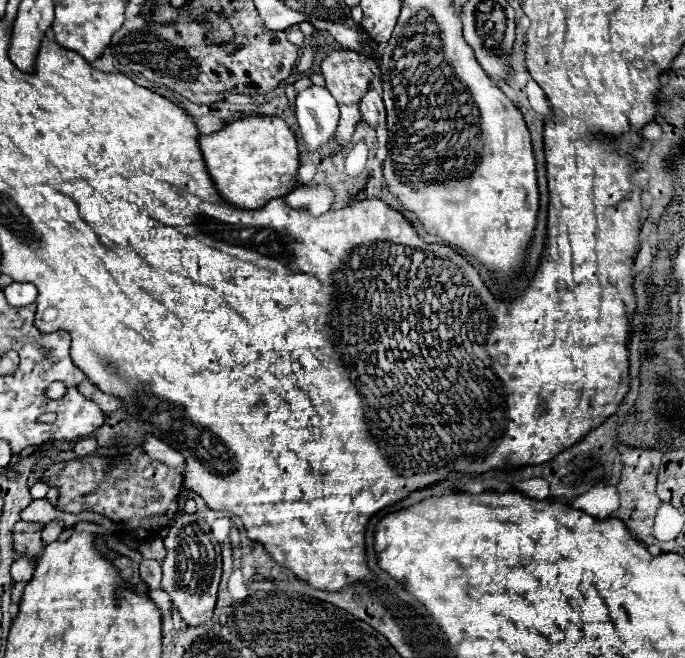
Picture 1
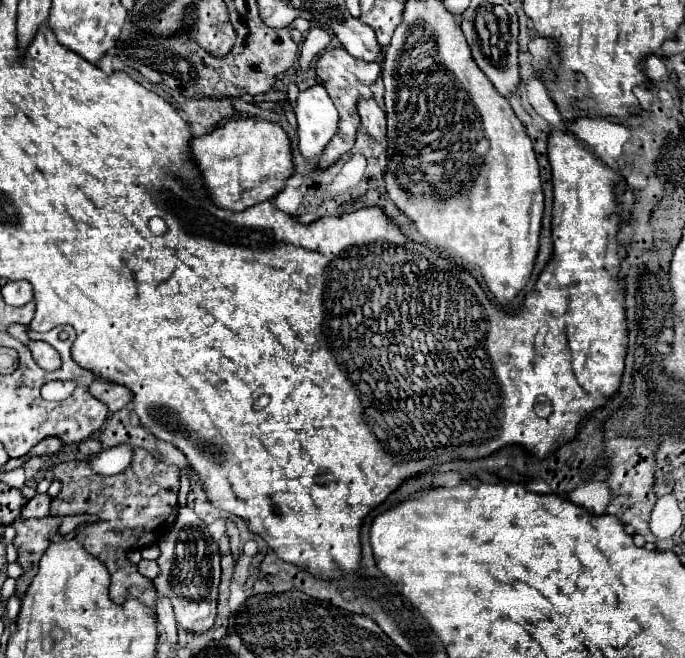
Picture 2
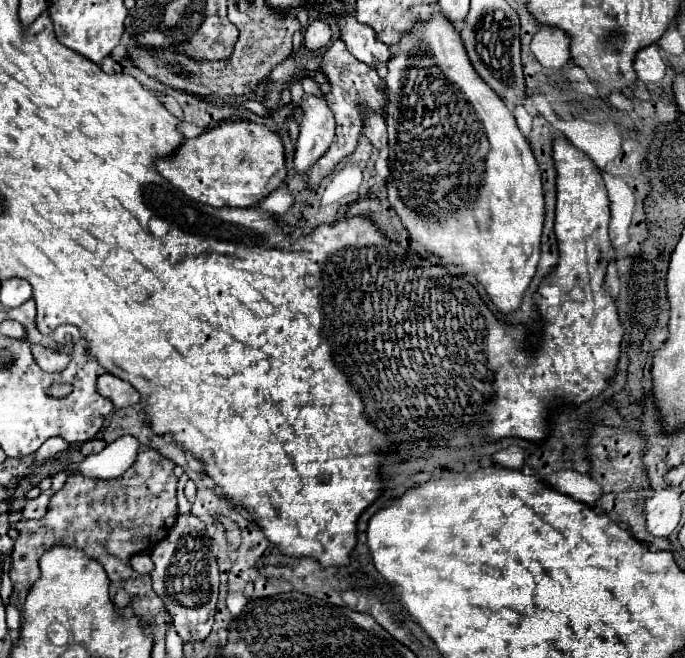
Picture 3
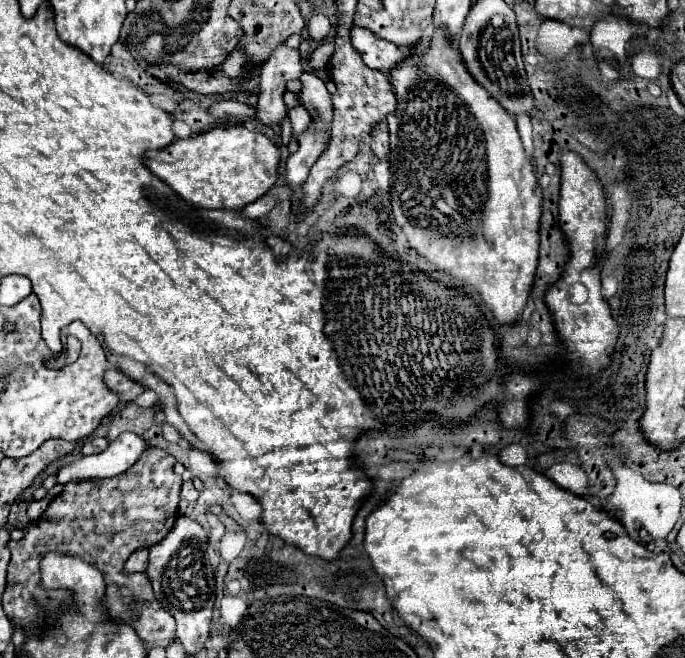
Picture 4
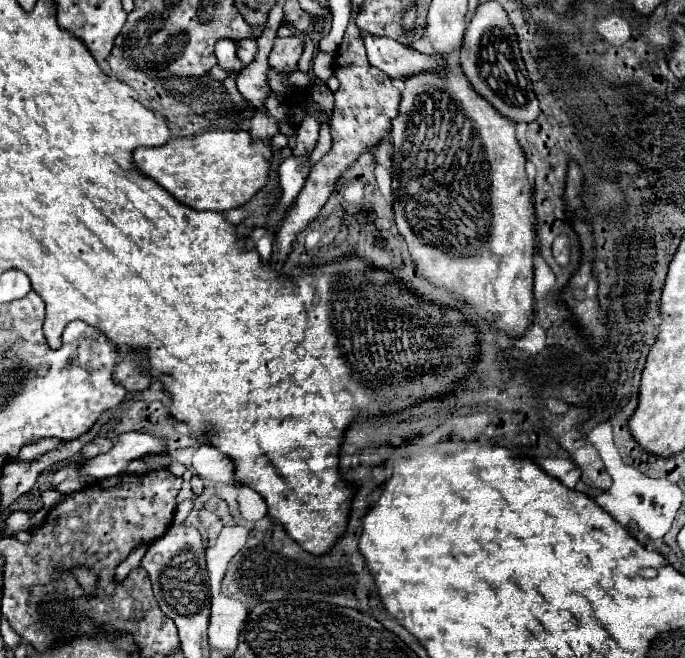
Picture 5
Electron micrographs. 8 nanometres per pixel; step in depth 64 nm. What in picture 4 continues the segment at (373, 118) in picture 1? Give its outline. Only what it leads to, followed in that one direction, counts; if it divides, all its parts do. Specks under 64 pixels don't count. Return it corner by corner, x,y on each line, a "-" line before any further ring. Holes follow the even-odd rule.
378,126
378,128
372,130
370,148
372,148
372,152
374,152
380,160
384,160
384,158
388,156
390,146
388,146
388,128
386,128
386,126

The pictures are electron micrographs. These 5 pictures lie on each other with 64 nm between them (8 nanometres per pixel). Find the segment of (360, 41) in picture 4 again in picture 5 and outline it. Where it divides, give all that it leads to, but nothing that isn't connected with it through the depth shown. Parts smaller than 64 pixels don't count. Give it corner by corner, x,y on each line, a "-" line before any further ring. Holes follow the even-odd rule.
362,32
362,36
368,62
398,82
406,82
410,76
422,72
436,72
444,76
444,68
434,60
434,56
422,54
392,38
378,38
368,32

